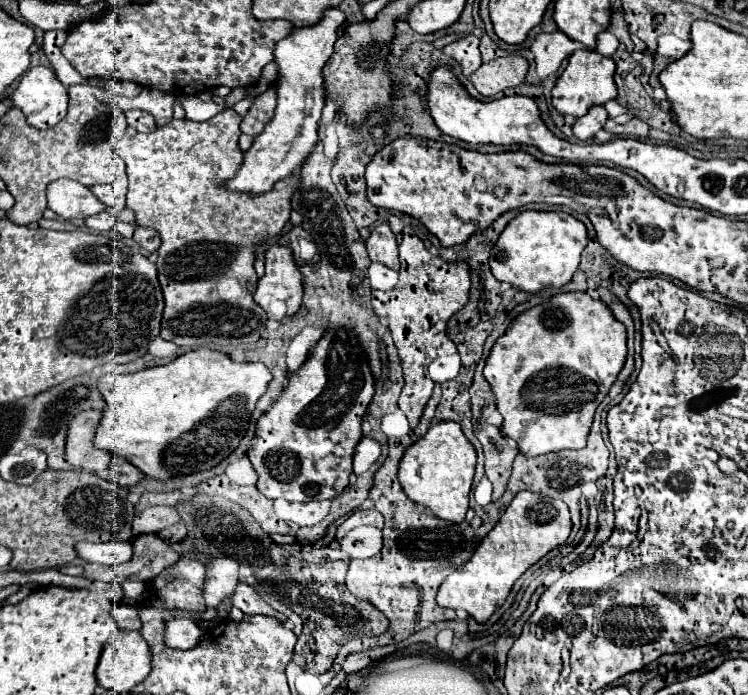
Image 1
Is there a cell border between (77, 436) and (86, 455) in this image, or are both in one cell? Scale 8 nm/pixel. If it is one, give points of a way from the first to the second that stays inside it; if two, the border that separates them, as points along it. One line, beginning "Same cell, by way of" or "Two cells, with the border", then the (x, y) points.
Same cell, by way of (83, 446)

